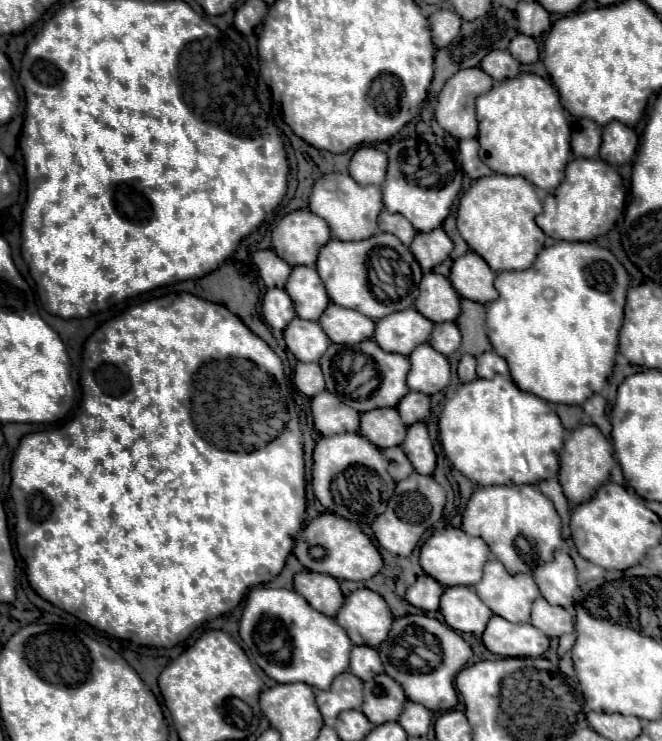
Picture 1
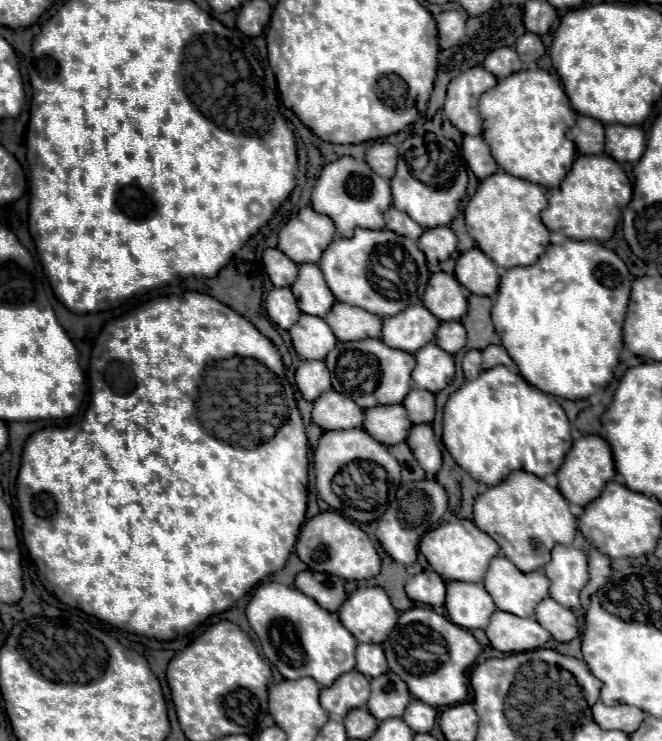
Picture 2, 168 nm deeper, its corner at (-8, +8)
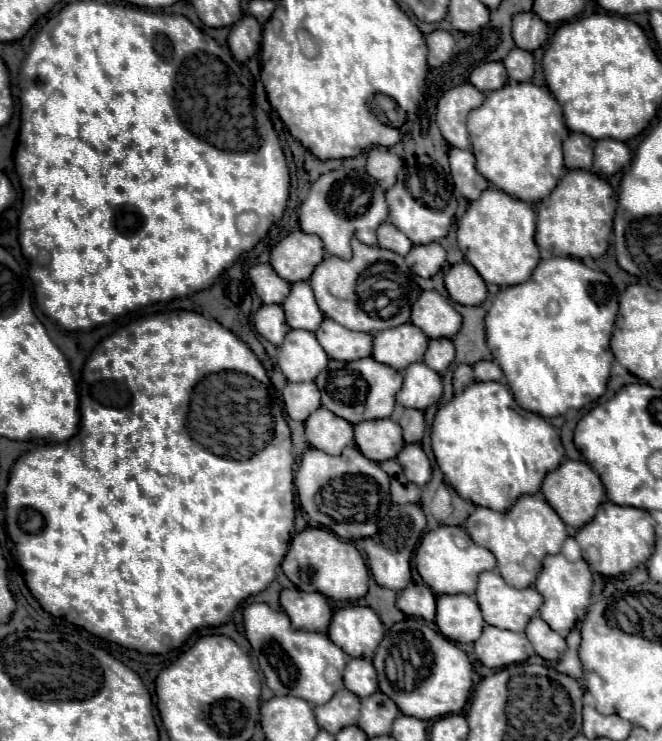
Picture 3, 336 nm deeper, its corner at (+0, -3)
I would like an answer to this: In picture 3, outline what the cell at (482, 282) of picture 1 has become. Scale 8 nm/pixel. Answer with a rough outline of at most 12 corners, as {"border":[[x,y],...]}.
{"border":[[468,261],[444,277],[448,295],[460,305],[488,297],[484,279]]}

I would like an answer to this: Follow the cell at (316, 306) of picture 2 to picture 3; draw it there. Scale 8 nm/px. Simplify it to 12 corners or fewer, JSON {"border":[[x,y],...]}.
{"border":[[308,281],[292,283],[282,303],[292,329],[316,331],[324,321]]}

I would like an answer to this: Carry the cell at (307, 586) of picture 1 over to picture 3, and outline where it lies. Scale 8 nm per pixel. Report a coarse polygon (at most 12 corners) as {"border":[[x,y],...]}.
{"border":[[280,591],[282,611],[308,631],[328,631],[332,607],[318,593]]}

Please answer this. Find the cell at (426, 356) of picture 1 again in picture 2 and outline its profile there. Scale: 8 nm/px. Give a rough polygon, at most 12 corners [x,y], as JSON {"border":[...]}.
{"border":[[434,342],[420,348],[412,382],[438,394],[454,360]]}

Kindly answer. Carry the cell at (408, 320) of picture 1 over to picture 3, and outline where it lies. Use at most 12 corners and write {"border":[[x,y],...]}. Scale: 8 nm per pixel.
{"border":[[412,323],[374,333],[372,357],[398,371],[422,361],[428,337]]}

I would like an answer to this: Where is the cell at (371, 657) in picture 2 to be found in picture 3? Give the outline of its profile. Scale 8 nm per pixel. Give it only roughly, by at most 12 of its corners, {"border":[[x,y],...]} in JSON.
{"border":[[348,659],[344,685],[358,697],[378,691],[370,659]]}

